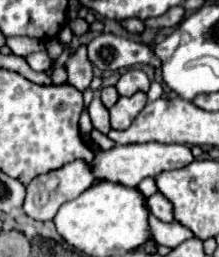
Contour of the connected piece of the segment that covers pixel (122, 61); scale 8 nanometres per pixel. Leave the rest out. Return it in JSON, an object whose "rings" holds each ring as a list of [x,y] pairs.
{"rings":[[[102,33],[92,41],[88,45],[88,59],[102,71],[118,71],[134,65],[160,67],[160,61],[146,45],[114,33]]]}

